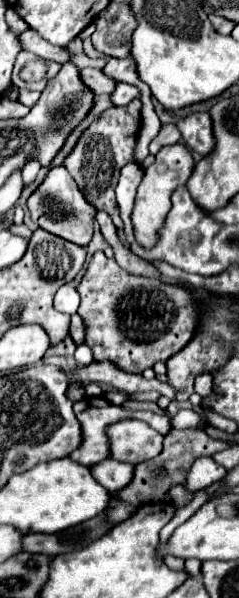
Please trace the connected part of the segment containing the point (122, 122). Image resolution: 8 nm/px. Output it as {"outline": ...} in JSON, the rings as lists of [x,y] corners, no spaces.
{"outline":[[[135,98],[133,102],[129,102],[127,106],[119,106],[119,108],[109,108],[105,110],[77,140],[75,148],[71,150],[71,154],[65,158],[65,168],[69,170],[69,174],[75,178],[79,190],[83,192],[83,196],[97,208],[97,210],[105,210],[111,214],[113,224],[117,226],[117,230],[123,230],[123,222],[119,218],[119,210],[117,210],[117,202],[115,202],[115,186],[117,186],[117,178],[119,178],[119,170],[131,162],[133,158],[133,146],[137,142],[139,136],[139,128],[141,128],[141,102]]]}

